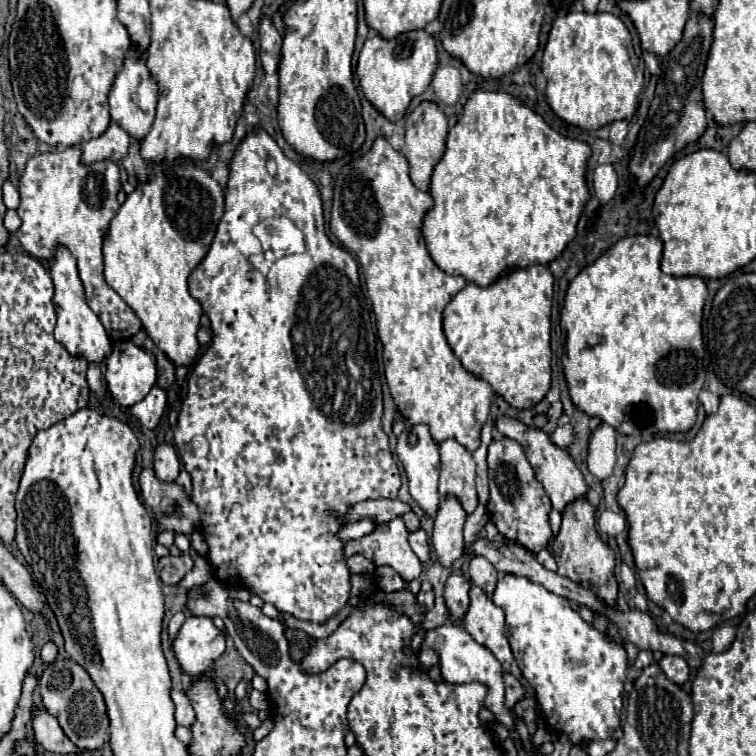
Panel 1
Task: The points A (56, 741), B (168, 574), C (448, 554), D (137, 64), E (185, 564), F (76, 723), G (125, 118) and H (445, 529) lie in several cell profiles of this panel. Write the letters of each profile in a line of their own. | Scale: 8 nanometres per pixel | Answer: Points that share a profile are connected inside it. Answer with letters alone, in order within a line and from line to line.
A
B E
C H
D G
F

